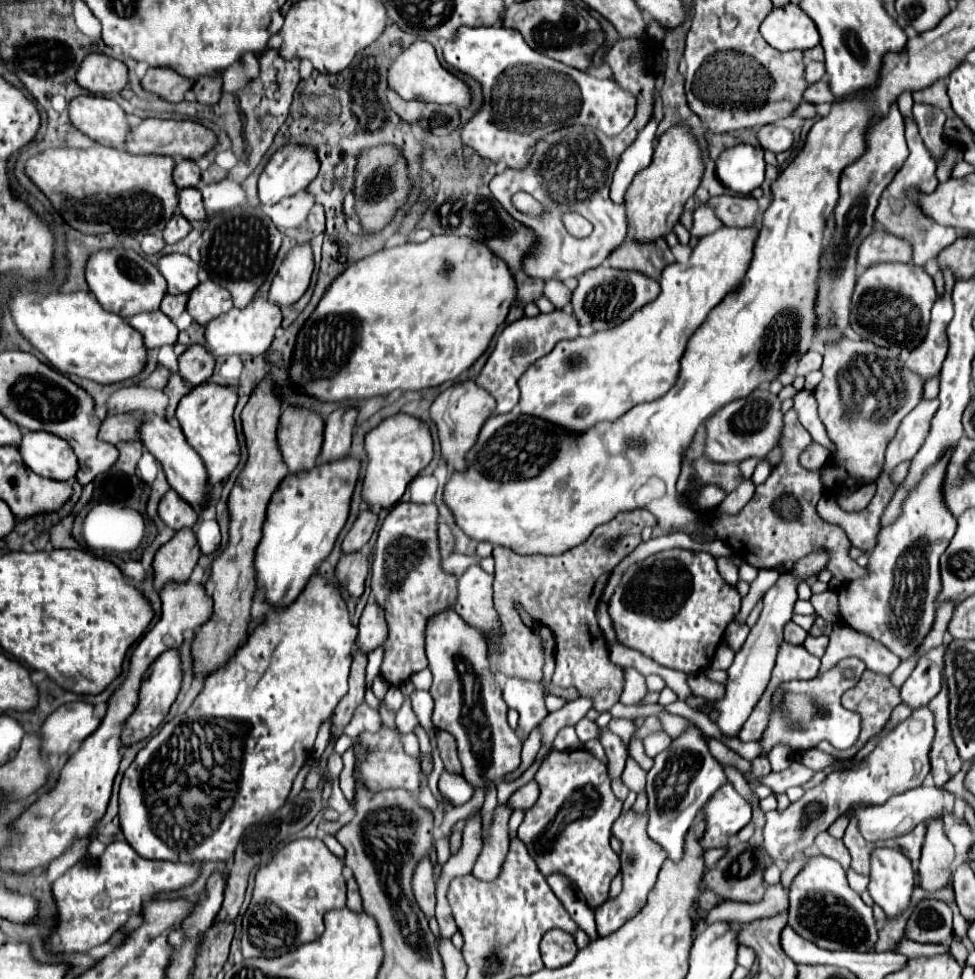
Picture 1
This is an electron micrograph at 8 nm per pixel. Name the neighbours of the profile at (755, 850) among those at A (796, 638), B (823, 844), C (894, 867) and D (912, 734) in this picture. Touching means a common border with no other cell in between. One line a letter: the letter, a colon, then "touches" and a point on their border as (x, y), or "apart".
A: apart
B: apart
C: apart
D: touches (766, 852)

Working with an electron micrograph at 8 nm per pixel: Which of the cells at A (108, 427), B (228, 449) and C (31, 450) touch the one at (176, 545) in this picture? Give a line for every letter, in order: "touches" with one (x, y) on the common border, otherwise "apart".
A: apart
B: apart
C: apart

